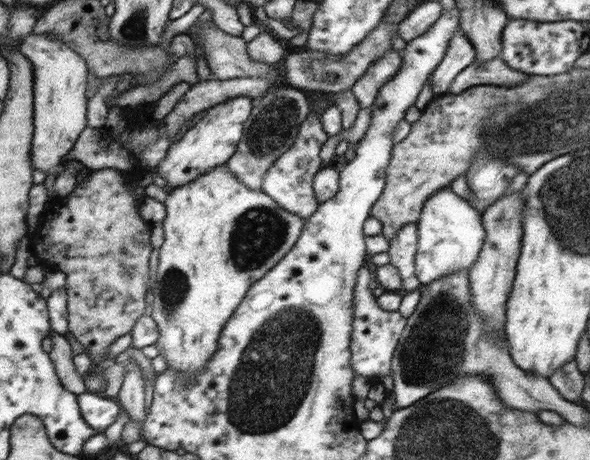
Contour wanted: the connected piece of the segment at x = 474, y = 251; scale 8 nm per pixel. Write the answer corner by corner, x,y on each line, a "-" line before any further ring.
450,187
442,188
424,202
417,225
418,243
414,267
420,285
466,268
472,269
484,246
486,229
482,225
482,214
468,200
458,196

